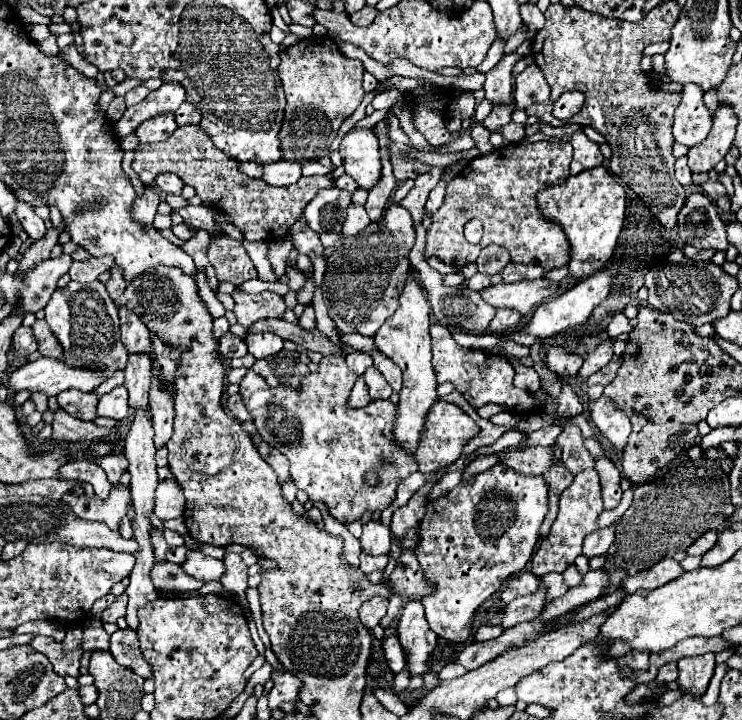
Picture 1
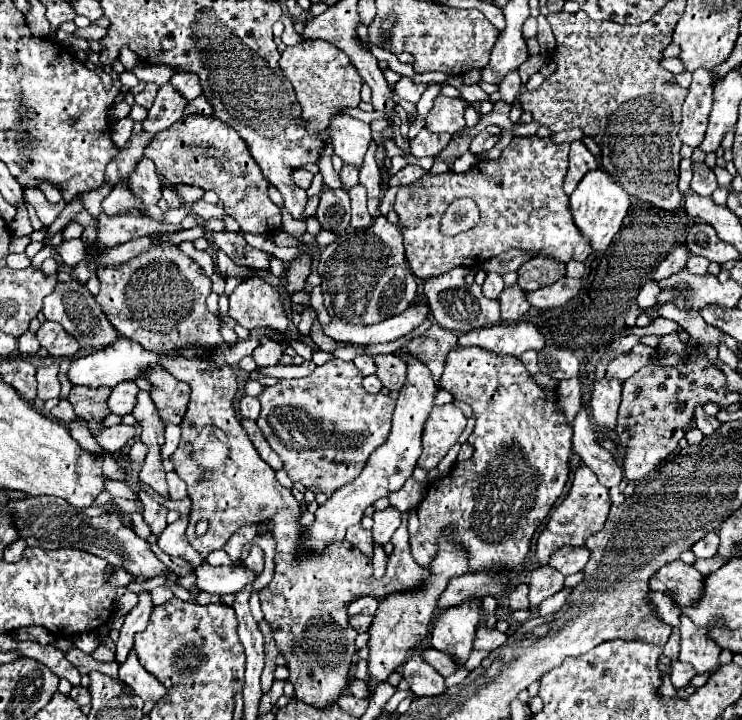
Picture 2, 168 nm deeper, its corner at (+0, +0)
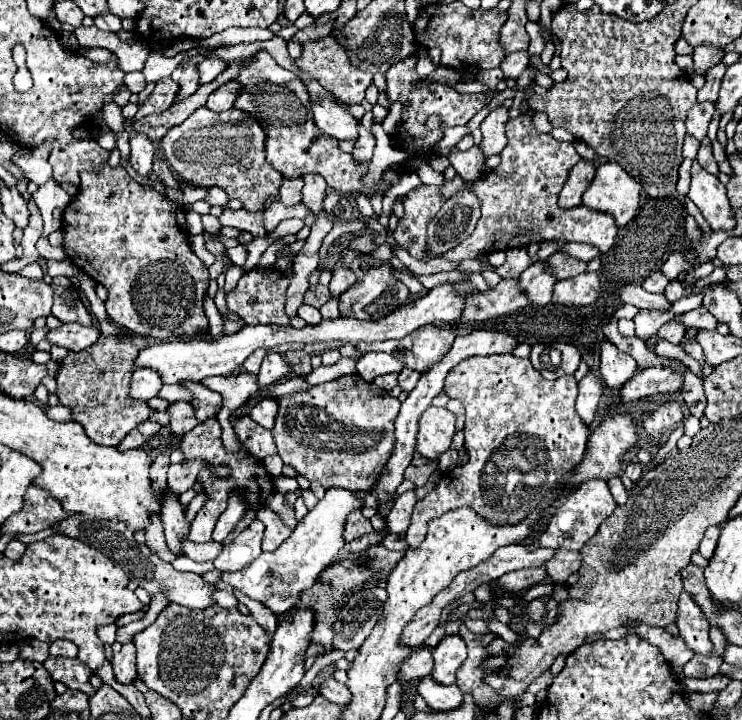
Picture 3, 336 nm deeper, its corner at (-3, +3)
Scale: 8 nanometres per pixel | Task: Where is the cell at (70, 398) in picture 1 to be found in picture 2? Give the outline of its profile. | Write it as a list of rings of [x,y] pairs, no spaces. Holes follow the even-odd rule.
[[[73,386],[67,400],[73,404],[73,410],[79,418],[89,422],[91,426],[103,430],[103,420],[111,414],[107,406],[107,398],[111,388],[87,388],[87,386]]]

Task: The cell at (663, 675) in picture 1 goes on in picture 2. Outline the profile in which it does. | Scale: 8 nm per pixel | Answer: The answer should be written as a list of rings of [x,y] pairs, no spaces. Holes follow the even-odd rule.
[[[679,660],[671,664],[671,682],[673,682],[675,690],[685,688],[693,680],[693,676],[695,676],[695,668],[691,664],[679,662]]]

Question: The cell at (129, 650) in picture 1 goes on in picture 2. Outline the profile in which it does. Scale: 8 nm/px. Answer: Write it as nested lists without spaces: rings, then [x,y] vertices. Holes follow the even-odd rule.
[[[131,650],[127,662],[123,666],[119,666],[119,678],[139,696],[143,698],[143,702],[153,702],[157,704],[159,700],[167,700],[167,690],[163,684],[159,684],[159,680],[153,678],[153,674],[149,674],[147,670],[143,670],[143,666],[139,664],[135,652]]]

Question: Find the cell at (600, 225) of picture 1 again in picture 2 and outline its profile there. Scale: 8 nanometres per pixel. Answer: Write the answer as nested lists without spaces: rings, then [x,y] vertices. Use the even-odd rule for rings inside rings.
[[[601,168],[591,170],[587,176],[583,176],[579,186],[571,194],[569,202],[571,202],[571,212],[573,212],[573,220],[575,220],[577,228],[581,230],[581,234],[585,238],[589,238],[595,252],[601,252],[609,246],[611,238],[619,232],[621,222],[623,222],[623,218],[629,210],[629,204],[631,204],[629,194],[613,180],[611,174],[607,174]]]

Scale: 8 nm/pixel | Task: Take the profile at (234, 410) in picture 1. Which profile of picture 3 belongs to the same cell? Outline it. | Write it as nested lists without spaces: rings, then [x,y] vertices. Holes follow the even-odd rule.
[[[264,397],[264,399],[258,399],[256,405],[250,407],[250,417],[252,417],[258,425],[262,425],[262,427],[266,427],[266,429],[272,429],[272,425],[274,425],[274,415],[276,415],[276,401],[274,401],[274,399]]]

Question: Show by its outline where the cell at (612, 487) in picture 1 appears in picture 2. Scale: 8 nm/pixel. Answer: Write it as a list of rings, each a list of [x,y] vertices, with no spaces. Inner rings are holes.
[[[581,406],[579,414],[573,420],[573,432],[575,432],[573,434],[573,448],[575,448],[575,452],[595,472],[599,482],[609,490],[611,502],[615,506],[621,506],[623,498],[625,498],[623,492],[619,490],[619,482],[623,478],[621,476],[621,468],[615,464],[613,456],[603,446],[597,444],[585,406]]]

